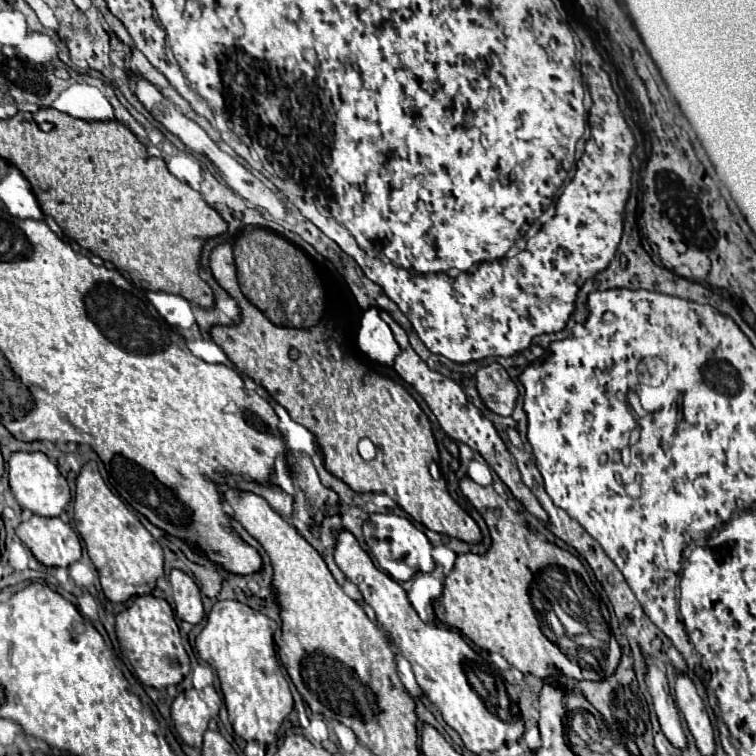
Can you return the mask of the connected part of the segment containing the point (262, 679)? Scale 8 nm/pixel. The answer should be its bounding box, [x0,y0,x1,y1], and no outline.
[195,601,293,743]

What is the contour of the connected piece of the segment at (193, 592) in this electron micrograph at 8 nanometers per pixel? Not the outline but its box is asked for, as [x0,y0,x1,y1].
[154,569,204,625]

